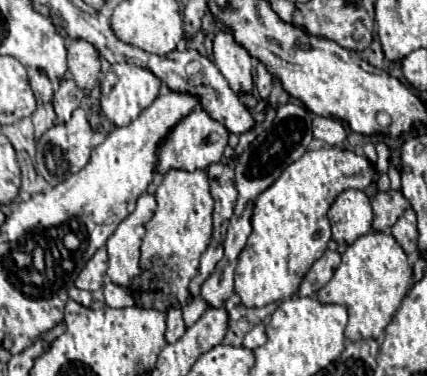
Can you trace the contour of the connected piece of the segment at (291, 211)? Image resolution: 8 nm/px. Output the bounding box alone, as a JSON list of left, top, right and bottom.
[234,147,380,307]

